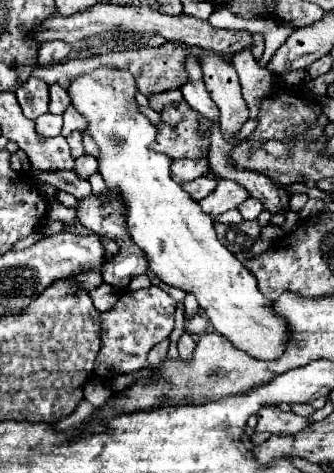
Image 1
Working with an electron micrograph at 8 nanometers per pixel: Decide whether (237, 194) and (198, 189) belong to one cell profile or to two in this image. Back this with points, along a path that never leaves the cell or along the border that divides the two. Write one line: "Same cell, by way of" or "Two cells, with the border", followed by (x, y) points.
Two cells, with the border (198, 201), (202, 200), (202, 198), (205, 198), (206, 196), (208, 196), (208, 194), (211, 194), (216, 189), (216, 186), (218, 185), (218, 179)

